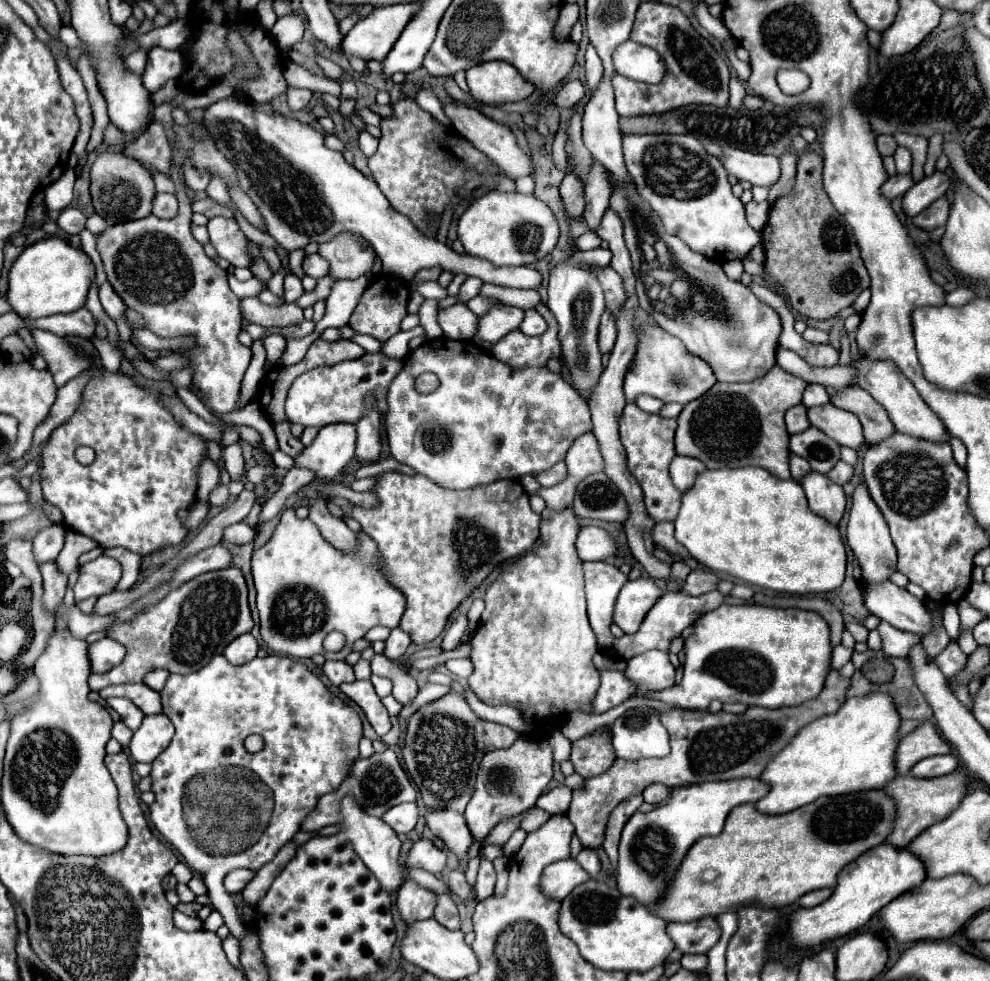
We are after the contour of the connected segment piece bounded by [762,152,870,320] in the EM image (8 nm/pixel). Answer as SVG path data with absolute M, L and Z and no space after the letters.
M814 152L800 156L794 192L770 206L770 218L762 230L762 238L766 272L784 286L792 310L802 316L816 320L832 318L870 286L856 238L822 188L822 158Z

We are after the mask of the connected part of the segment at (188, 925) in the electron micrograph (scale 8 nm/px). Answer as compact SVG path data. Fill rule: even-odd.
M174 908L174 922L178 924L178 928L188 930L188 932L194 932L194 930L200 930L200 928L202 928L202 920L198 920L198 918L190 918L190 916L182 914L182 912L176 910L176 908Z

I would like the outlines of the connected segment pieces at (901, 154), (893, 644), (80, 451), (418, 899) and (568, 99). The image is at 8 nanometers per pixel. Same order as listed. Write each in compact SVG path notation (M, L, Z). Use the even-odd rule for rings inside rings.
M898 146L896 152L894 152L894 160L896 160L896 170L898 170L900 174L910 172L910 166L912 166L912 154L910 154L908 148Z
M880 620L878 624L878 632L880 632L880 638L882 638L882 646L884 646L884 652L888 656L906 656L908 650L920 642L920 636L918 634L910 634L910 632L902 632L894 626L890 626L886 620Z
M80 446L80 448L76 448L74 456L76 456L76 460L82 465L88 465L94 461L95 452L90 447Z
M406 880L400 886L398 898L396 898L396 908L406 926L412 922L418 922L418 920L432 918L434 906L436 906L436 894L432 890L420 888L412 880Z
M570 80L566 82L558 96L556 96L556 106L558 108L566 108L566 106L576 106L586 94L586 88L584 88L584 82L582 80Z

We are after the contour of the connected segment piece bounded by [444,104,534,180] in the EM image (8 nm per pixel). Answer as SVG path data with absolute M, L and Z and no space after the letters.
M446 104L444 106L444 112L446 116L450 118L452 122L452 128L462 136L466 138L474 148L478 148L480 152L484 152L508 178L512 180L518 180L522 176L534 176L534 160L532 156L528 156L516 142L516 136L514 132L508 128L508 126L502 126L486 116L482 116L478 110L472 110L472 108L466 108L466 106L456 106L456 104Z

